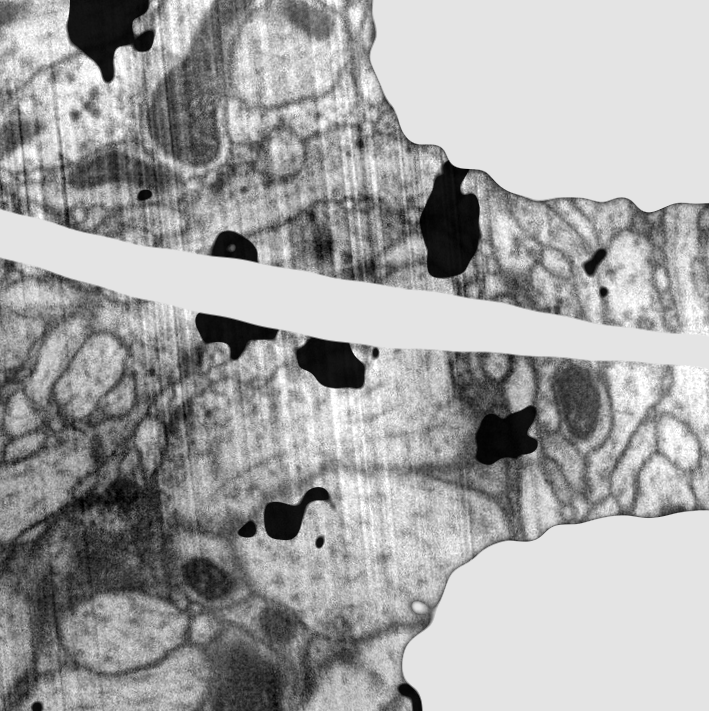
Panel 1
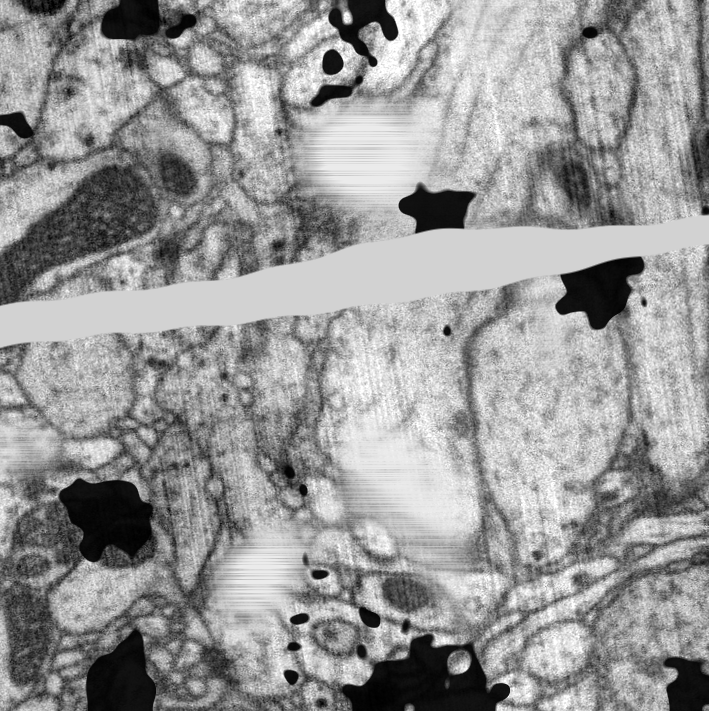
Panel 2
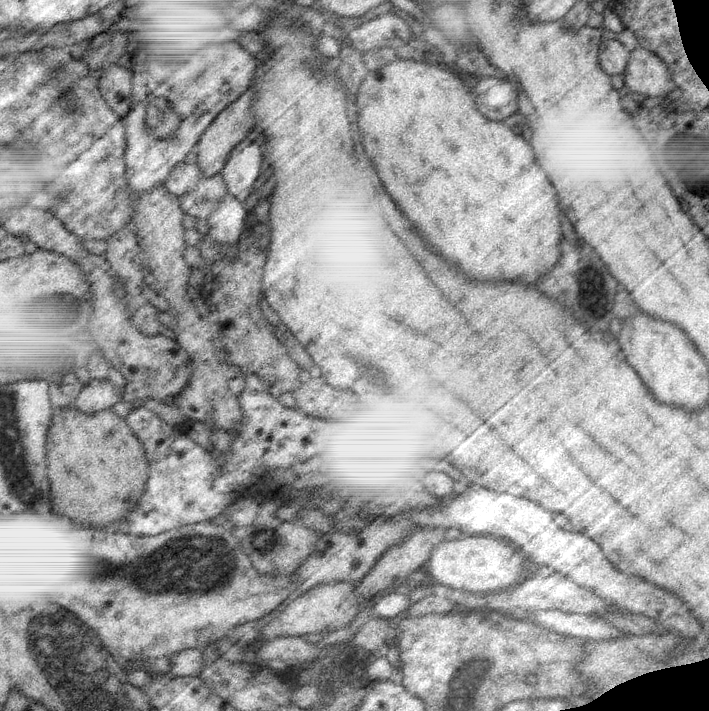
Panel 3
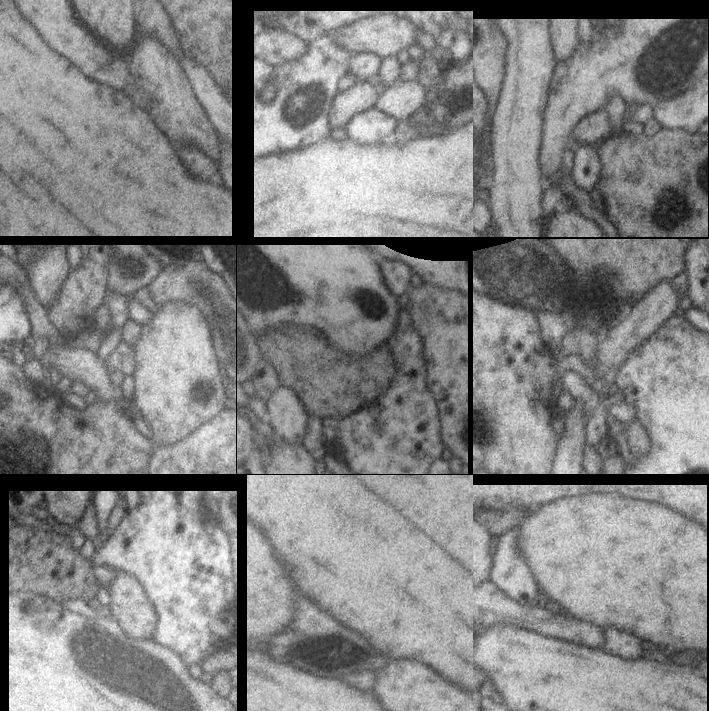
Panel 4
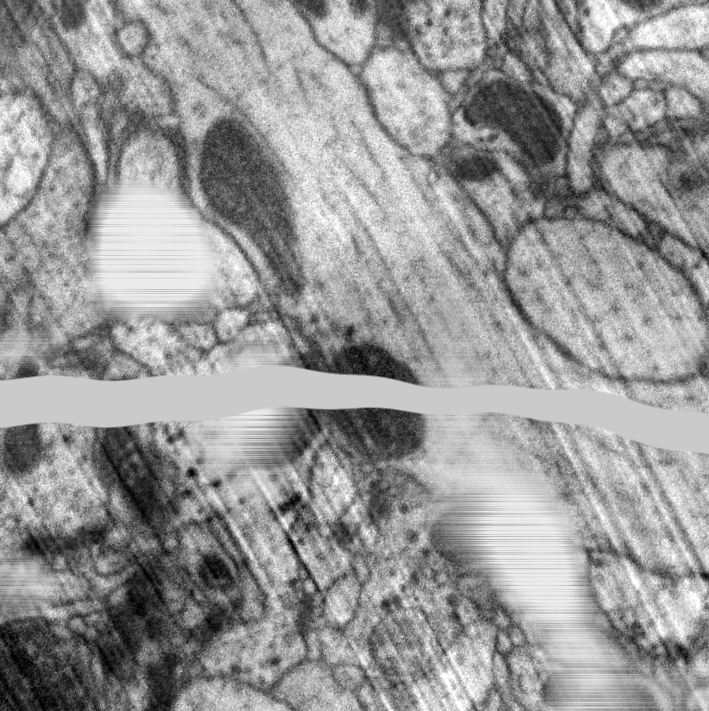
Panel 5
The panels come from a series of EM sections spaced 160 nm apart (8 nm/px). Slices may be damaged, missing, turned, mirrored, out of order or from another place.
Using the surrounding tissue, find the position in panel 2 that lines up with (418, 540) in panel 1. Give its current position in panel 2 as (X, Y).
(532, 427)

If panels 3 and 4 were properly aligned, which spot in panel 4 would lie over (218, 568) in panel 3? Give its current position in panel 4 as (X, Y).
(492, 445)

